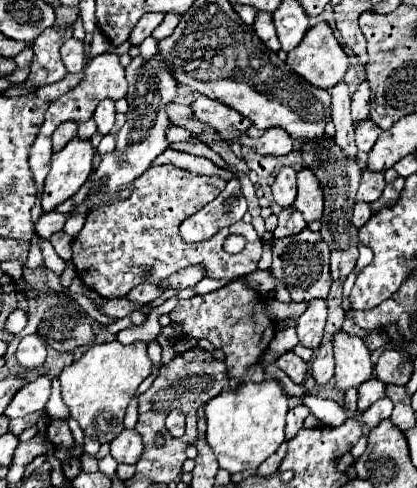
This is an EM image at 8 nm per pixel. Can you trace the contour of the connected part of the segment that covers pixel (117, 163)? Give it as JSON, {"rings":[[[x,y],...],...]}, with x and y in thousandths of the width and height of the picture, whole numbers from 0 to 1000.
{"rings":[[[324,115],[314,123],[314,131],[300,139],[305,152],[305,209],[309,209],[309,234],[305,234],[305,250],[300,258],[285,266],[281,279],[281,303],[266,316],[252,316],[242,324],[237,344],[218,357],[218,398],[209,402],[213,410],[213,430],[257,418],[271,402],[281,402],[281,393],[314,377],[324,365],[333,365],[357,340],[362,332],[405,303],[405,287],[400,287],[400,266],[410,258],[410,246],[400,238],[396,217],[410,213],[424,197],[424,168],[415,164],[415,156],[405,152],[405,143],[396,143],[396,127],[386,127],[381,115],[367,115],[362,123],[343,123],[338,115]]]}

